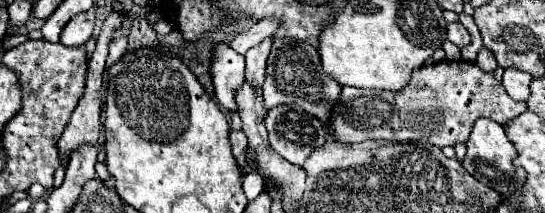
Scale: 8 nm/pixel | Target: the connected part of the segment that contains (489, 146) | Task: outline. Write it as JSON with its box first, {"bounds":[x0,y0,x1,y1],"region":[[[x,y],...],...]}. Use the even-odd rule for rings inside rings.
{"bounds":[462,118,526,196],"region":[[[479,118],[470,132],[470,138],[466,142],[468,152],[462,160],[462,166],[466,168],[466,172],[470,172],[476,180],[480,180],[482,184],[498,190],[502,196],[508,196],[516,190],[520,190],[526,182],[526,174],[522,168],[514,168],[512,160],[516,158],[516,150],[512,146],[512,142],[506,138],[504,128],[489,118]]]}

